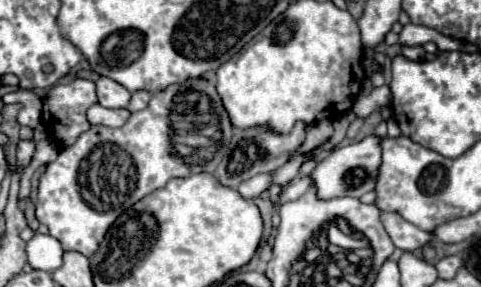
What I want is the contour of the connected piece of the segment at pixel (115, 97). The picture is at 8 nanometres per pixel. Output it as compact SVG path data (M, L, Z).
M102 76L96 82L96 88L98 88L98 102L106 108L126 108L130 102L130 92L110 78Z

